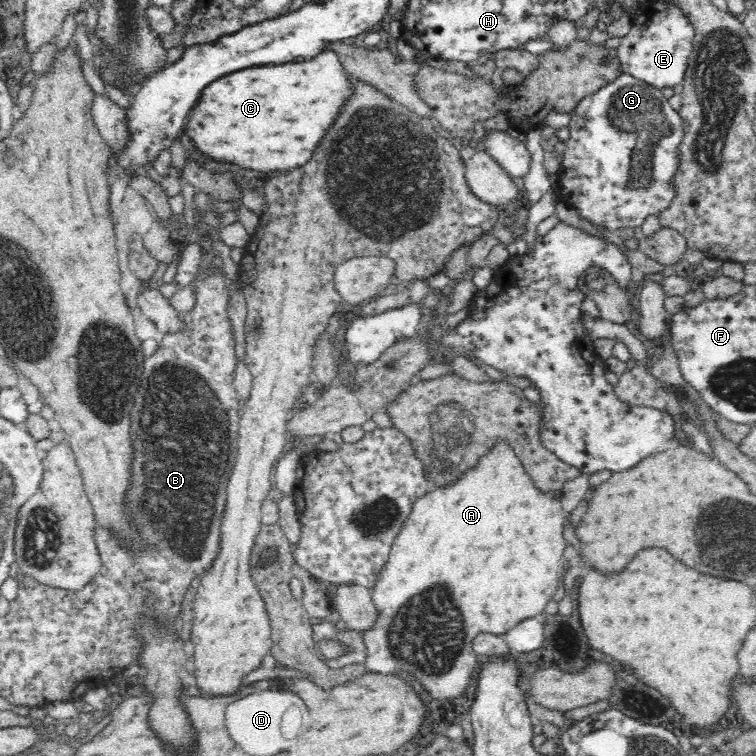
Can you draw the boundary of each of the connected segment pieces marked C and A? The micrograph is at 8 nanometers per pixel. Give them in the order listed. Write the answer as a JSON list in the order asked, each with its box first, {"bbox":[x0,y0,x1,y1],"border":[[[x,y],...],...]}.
[{"bbox":[190,51,355,173],"border":[[[324,51],[306,61],[290,61],[248,67],[214,82],[202,94],[198,110],[190,114],[190,138],[206,154],[236,162],[246,169],[270,173],[305,166],[313,158],[316,146],[328,134],[346,102],[355,96],[355,86],[338,56]]]},{"bbox":[363,438,567,702],"border":[[[496,438],[493,445],[486,452],[478,456],[477,461],[466,470],[462,471],[446,486],[442,485],[432,492],[426,492],[422,498],[414,502],[412,514],[406,522],[406,528],[402,534],[396,538],[394,546],[389,556],[386,569],[382,572],[376,586],[371,590],[372,600],[376,608],[380,609],[380,618],[374,624],[375,628],[364,632],[364,643],[367,648],[366,662],[363,668],[370,673],[392,673],[398,670],[410,670],[416,674],[416,680],[428,690],[432,698],[437,702],[452,702],[460,696],[464,696],[468,683],[471,682],[474,670],[478,668],[476,654],[472,650],[472,638],[479,632],[490,632],[491,634],[502,636],[521,620],[530,617],[544,617],[545,607],[551,600],[558,588],[558,574],[561,572],[567,540],[564,538],[564,525],[566,524],[566,514],[561,508],[557,491],[544,491],[536,486],[534,479],[522,466],[522,461],[516,456],[516,452],[506,439]]]}]

